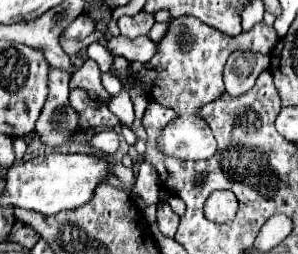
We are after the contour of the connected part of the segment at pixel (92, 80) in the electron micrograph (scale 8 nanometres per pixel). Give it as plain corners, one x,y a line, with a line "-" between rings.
86,60
84,66
76,74
72,74
72,78
70,78
70,90
72,88
92,90
92,92
96,92
100,96
102,102
110,100
108,92
100,84
100,70
98,70
98,64
94,60

